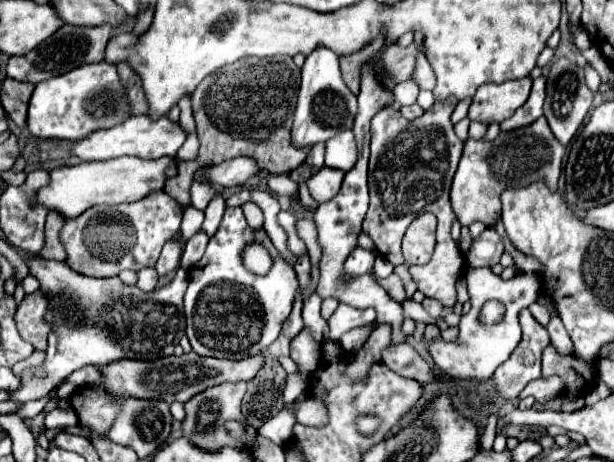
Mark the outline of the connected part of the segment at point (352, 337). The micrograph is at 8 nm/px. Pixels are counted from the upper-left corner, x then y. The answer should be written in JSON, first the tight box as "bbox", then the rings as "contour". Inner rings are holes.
{"bbox":[339,324,373,354],"contour":[[[367,324],[367,326],[353,328],[353,330],[345,332],[345,334],[341,336],[341,342],[339,342],[339,344],[341,344],[341,348],[343,348],[347,354],[357,352],[357,350],[363,346],[363,342],[365,342],[367,334],[371,332],[371,328],[373,328],[373,324]]]}

